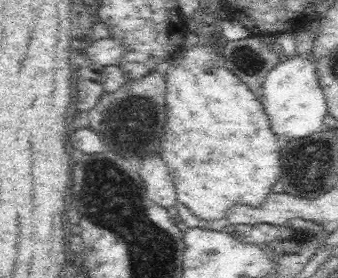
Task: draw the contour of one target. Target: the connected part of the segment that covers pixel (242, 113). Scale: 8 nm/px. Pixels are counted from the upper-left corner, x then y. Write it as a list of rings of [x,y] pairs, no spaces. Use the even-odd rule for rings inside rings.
[[[198,44],[174,58],[164,75],[168,124],[164,126],[160,156],[173,176],[177,202],[186,204],[193,214],[206,222],[225,217],[227,210],[236,203],[259,207],[279,181],[281,171],[282,143],[270,130],[264,107],[260,106],[262,101],[230,72],[224,61],[218,46]]]

